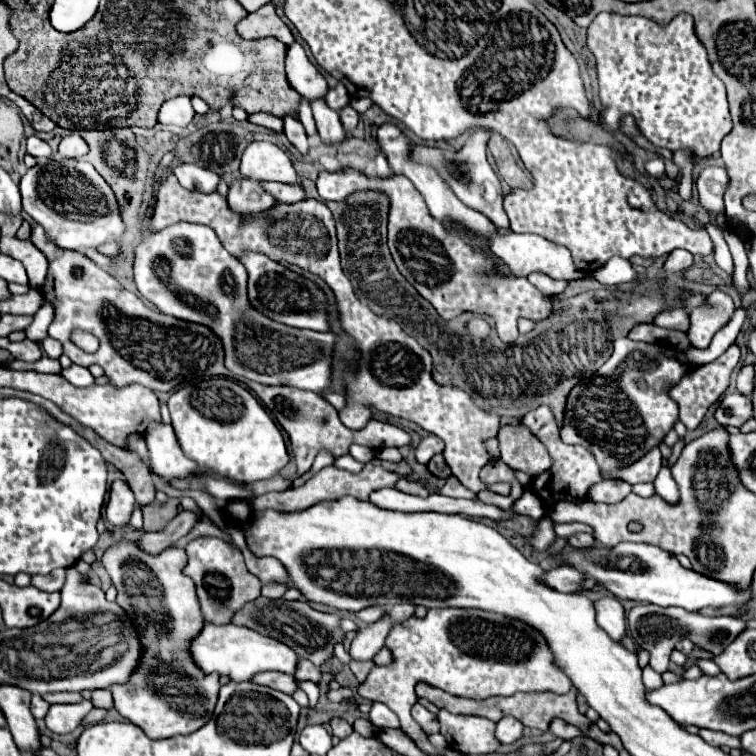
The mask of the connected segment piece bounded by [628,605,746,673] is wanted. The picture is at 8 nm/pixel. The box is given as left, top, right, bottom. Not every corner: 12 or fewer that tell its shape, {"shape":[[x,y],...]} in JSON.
{"shape":[[636,605],[634,643],[664,673],[676,641],[720,655],[744,629],[738,617]]}

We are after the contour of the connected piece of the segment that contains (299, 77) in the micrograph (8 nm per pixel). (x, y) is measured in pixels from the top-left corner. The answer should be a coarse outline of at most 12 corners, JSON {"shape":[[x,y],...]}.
{"shape":[[300,43],[288,47],[288,83],[308,101],[324,97],[326,79]]}

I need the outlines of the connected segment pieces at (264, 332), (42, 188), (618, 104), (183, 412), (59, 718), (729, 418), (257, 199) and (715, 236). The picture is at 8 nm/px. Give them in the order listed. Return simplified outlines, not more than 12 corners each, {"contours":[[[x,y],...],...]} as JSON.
{"contours":[[[206,225],[134,249],[162,313],[210,327],[226,369],[322,393],[334,333],[248,303],[248,273]],[[84,159],[20,179],[24,211],[64,249],[124,233],[112,189]],[[688,13],[588,27],[608,127],[720,151],[726,89]],[[240,383],[182,387],[168,409],[184,455],[236,483],[290,461]],[[92,701],[52,705],[44,721],[52,733],[70,733]],[[730,393],[716,409],[718,425],[740,427],[752,417],[752,401]],[[258,181],[230,183],[228,203],[236,213],[262,213],[276,199]],[[708,223],[714,243],[714,259],[720,269],[732,275],[734,263],[724,231]]]}

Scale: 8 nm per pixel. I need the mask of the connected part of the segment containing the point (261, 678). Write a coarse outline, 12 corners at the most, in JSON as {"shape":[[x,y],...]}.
{"shape":[[276,671],[258,673],[254,683],[292,695],[298,681]]}

